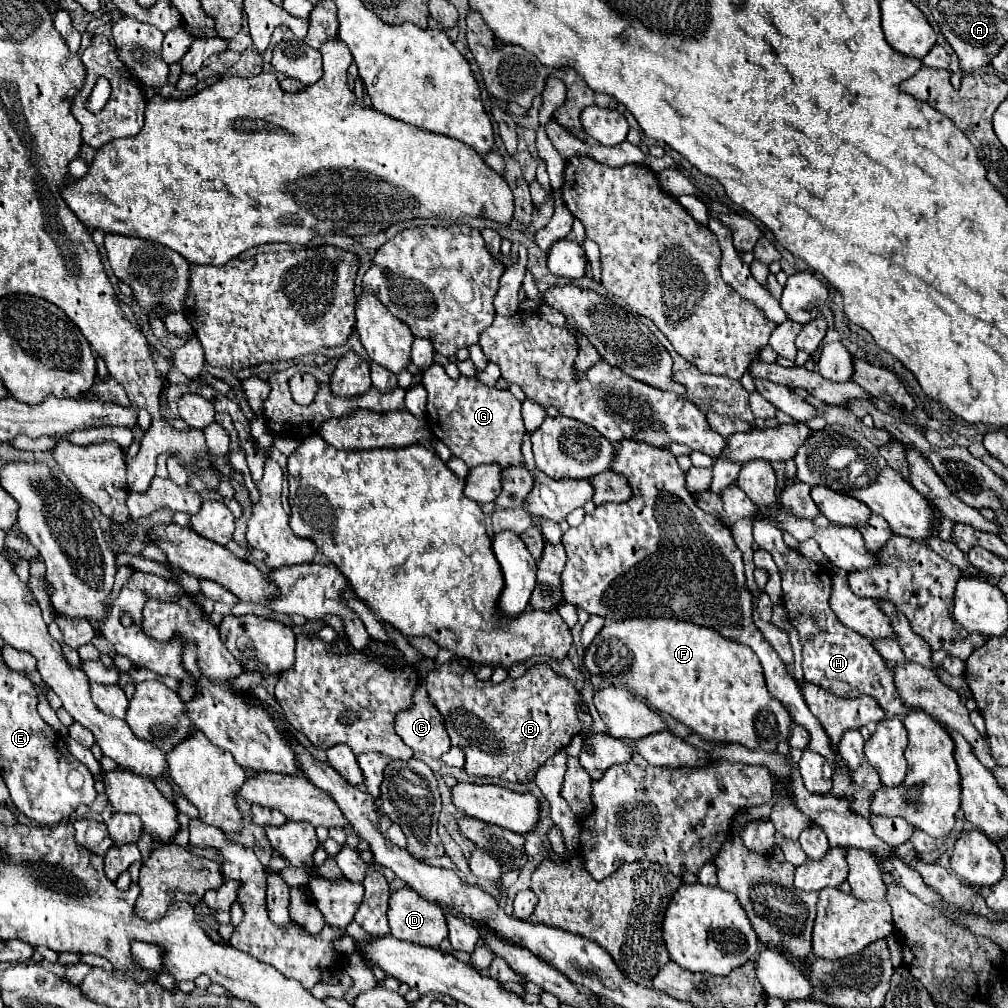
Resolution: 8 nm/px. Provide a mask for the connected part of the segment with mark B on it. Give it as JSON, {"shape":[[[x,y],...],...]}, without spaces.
{"shape":[[[451,661],[451,663],[435,665],[435,669],[427,673],[425,687],[445,719],[445,729],[451,737],[451,745],[459,745],[465,751],[465,771],[469,775],[499,777],[513,783],[533,781],[537,769],[549,757],[565,749],[571,737],[581,731],[579,711],[589,711],[575,683],[555,673],[547,663],[533,665],[519,679],[507,677],[501,683],[491,683],[491,681],[479,681],[471,669],[465,669],[463,665]]]}

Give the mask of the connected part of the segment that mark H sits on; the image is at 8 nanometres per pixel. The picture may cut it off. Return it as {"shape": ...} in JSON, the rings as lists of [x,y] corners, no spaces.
{"shape":[[[759,519],[753,523],[753,537],[761,549],[767,549],[783,579],[783,607],[787,611],[789,623],[797,629],[801,645],[803,645],[803,673],[805,681],[813,683],[837,697],[859,697],[869,695],[873,697],[879,707],[887,715],[907,715],[911,707],[907,707],[895,689],[893,681],[893,667],[877,653],[873,643],[859,635],[857,631],[845,627],[829,607],[829,593],[831,593],[831,575],[829,569],[809,561],[799,551],[789,549],[783,543],[781,531],[769,523],[767,519]]]}

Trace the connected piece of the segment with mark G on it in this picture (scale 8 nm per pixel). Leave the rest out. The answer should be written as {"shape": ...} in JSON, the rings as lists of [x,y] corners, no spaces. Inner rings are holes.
{"shape":[[[431,365],[423,371],[423,387],[427,389],[427,423],[433,433],[449,447],[453,457],[463,459],[469,467],[501,463],[501,465],[523,465],[521,441],[525,425],[521,419],[521,403],[497,387],[487,387],[477,377],[459,377],[453,381],[441,365]]]}

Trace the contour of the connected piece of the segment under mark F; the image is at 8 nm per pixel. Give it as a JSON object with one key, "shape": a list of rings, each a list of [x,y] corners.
{"shape":[[[635,617],[629,621],[609,623],[585,649],[583,665],[589,675],[599,675],[611,685],[629,687],[651,707],[669,713],[705,739],[741,743],[747,749],[775,751],[777,743],[783,741],[789,733],[789,711],[783,709],[781,701],[771,697],[771,693],[767,691],[757,655],[749,647],[729,641],[713,633],[713,629],[705,629],[689,621],[673,621],[665,617]]]}

